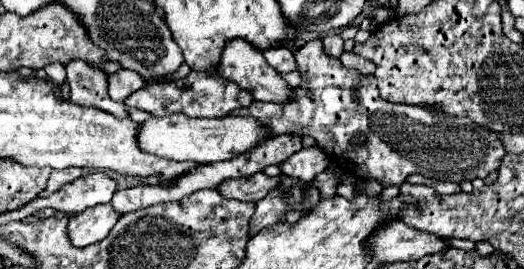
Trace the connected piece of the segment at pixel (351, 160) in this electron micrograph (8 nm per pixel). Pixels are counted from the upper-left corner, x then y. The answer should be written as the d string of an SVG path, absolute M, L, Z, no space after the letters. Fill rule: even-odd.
M322 39L308 41L300 47L296 61L304 83L294 89L294 101L278 105L254 101L250 107L234 111L234 115L256 117L264 125L270 125L272 135L312 135L330 157L344 161L354 175L360 179L384 181L384 187L400 185L412 173L462 183L464 179L484 179L490 171L500 167L506 151L496 133L474 125L466 117L448 117L436 109L384 101L378 93L376 79L372 75L360 75L356 69L346 69L340 59L326 55ZM356 133L368 137L364 147L354 147L350 143L350 137Z

